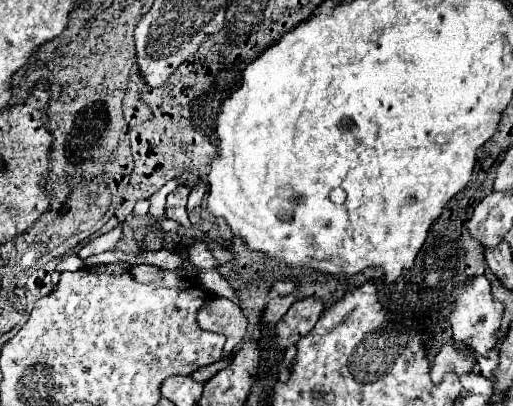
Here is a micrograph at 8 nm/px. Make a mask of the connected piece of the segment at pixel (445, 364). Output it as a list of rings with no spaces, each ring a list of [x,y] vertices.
[[[449,342],[449,344],[443,344],[443,348],[439,350],[439,354],[435,356],[435,362],[433,362],[433,370],[431,370],[431,378],[433,382],[441,382],[443,376],[447,372],[457,372],[457,374],[465,374],[465,372],[471,372],[473,364],[475,364],[475,358],[473,354],[469,356],[461,356],[461,346],[455,344],[455,342]]]

